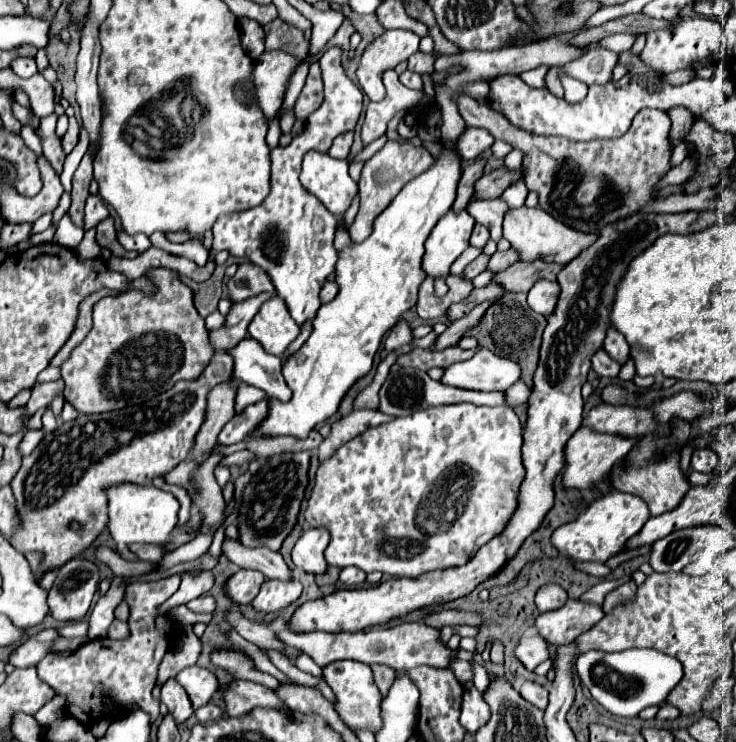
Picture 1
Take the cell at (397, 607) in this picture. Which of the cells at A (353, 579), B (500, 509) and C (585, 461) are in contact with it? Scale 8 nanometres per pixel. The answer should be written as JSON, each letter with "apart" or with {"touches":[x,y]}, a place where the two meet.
{"A":{"touches":[354,587]},"B":{"touches":[492,537]},"C":{"touches":[564,447]}}

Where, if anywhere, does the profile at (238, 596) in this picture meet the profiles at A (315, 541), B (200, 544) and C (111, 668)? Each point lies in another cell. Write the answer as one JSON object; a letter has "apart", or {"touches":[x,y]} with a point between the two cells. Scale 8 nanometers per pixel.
{"A":"apart","B":"apart","C":"apart"}

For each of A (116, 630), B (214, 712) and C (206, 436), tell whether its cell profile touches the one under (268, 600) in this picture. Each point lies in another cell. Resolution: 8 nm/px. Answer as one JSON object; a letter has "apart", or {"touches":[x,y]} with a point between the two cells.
{"A":"apart","B":"apart","C":"apart"}

